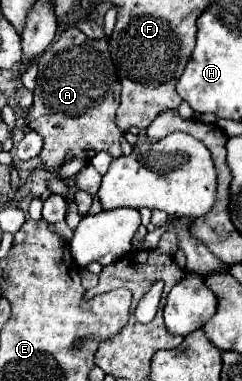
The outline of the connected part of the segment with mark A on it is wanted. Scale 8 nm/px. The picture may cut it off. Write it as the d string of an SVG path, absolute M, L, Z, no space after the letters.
M70 25L62 35L38 57L38 79L34 89L34 103L28 109L30 129L36 131L44 139L44 149L40 153L42 163L52 169L66 163L66 155L72 159L84 159L86 163L100 151L118 157L120 151L120 135L122 131L116 127L116 109L120 103L120 81L110 57L110 47L106 39L88 39L78 27Z

